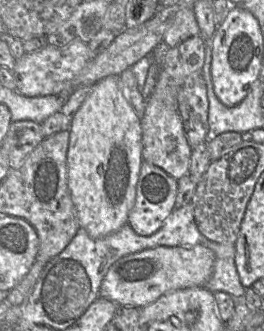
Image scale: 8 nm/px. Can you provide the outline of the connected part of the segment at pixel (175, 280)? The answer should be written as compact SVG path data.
M203 245L157 246L145 249L124 256L111 265L102 280L100 297L116 303L119 307L142 309L167 293L192 287L204 287L213 273L214 263L214 252Z

